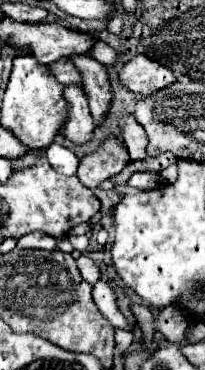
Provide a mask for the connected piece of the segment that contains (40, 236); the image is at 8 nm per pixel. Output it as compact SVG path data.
M32 232L32 234L26 234L26 236L18 238L16 246L20 250L24 250L24 248L32 248L32 250L56 250L56 240L48 238L48 234L44 234L44 232Z

